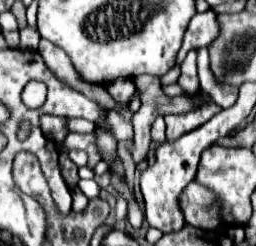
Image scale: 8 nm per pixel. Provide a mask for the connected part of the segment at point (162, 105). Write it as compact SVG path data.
M135 76L133 78L135 86L141 90L141 108L133 114L133 128L135 128L135 152L133 152L133 162L139 164L145 160L151 144L151 124L157 116L165 114L183 114L193 108L209 104L211 96L202 93L199 96L193 96L189 100L173 100L161 92L161 78L159 76Z

